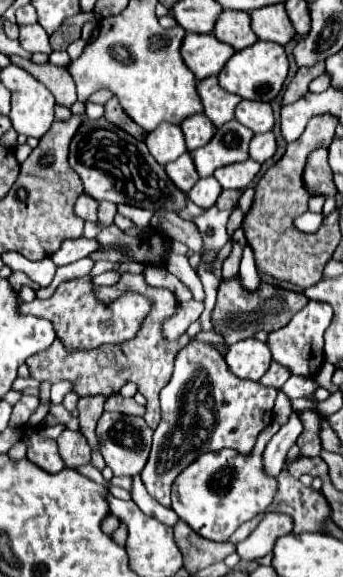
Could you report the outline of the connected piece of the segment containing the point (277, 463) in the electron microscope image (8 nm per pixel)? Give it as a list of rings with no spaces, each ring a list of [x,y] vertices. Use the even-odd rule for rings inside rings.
[[[293,411],[289,415],[289,421],[267,443],[267,449],[263,453],[263,459],[265,459],[263,465],[267,467],[267,471],[271,471],[273,475],[279,475],[279,471],[285,467],[287,451],[297,441],[301,431],[303,431],[303,421],[299,417],[299,411]]]

